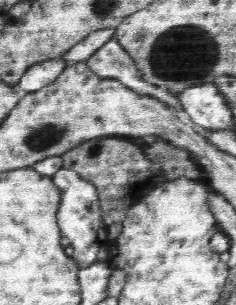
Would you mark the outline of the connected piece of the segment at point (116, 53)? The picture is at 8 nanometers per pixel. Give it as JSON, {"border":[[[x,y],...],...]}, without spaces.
{"border":[[[110,39],[104,43],[103,47],[100,47],[85,62],[90,71],[98,77],[115,79],[141,95],[153,96],[171,107],[175,113],[182,110],[178,98],[179,93],[171,92],[165,87],[159,87],[143,80],[139,68],[118,39]]]}

